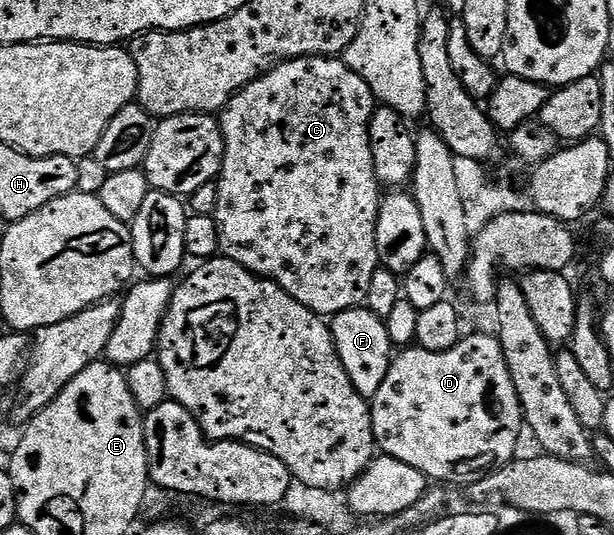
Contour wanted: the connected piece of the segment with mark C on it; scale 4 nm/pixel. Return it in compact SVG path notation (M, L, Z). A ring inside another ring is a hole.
M298 56L295 60L287 60L284 64L270 68L268 72L246 84L238 94L231 97L231 101L218 117L219 128L223 131L223 165L219 167L219 189L215 192L213 215L219 227L222 255L245 266L256 276L272 280L274 284L281 286L281 290L285 290L285 294L297 298L301 306L324 318L333 318L339 312L360 307L369 294L369 282L372 281L373 274L381 267L375 241L381 185L373 170L373 150L369 142L371 115L376 107L377 101L369 86L342 59L330 56Z

